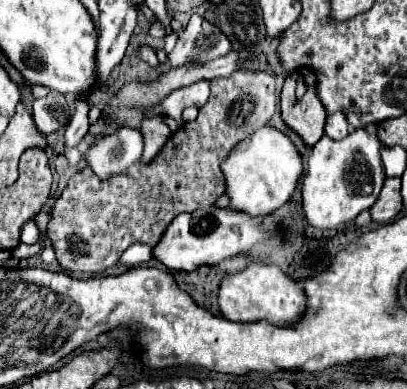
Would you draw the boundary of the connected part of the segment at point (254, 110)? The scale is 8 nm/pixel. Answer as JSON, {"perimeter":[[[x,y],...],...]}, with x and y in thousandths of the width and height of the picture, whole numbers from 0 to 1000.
{"perimeter":[[[572,183],[563,198],[518,208],[518,249],[489,280],[484,306],[455,316],[435,342],[425,342],[371,419],[332,419],[307,445],[278,450],[268,460],[243,460],[219,429],[184,445],[135,517],[130,558],[115,589],[115,609],[135,640],[145,681],[165,697],[253,702],[287,676],[292,656],[317,630],[351,625],[376,635],[430,553],[450,542],[474,548],[489,532],[518,537],[523,522],[548,501],[548,445],[538,434],[543,414],[558,404],[558,388],[577,378],[577,368],[656,321],[676,290],[676,260],[676,203],[666,203],[666,193]]]}

